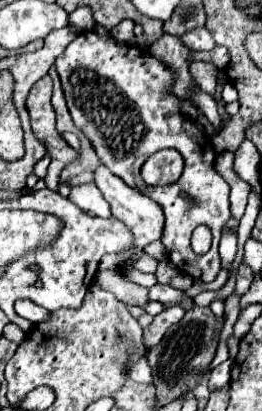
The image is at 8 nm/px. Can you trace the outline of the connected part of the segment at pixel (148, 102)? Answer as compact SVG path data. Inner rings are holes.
M93 31L79 33L67 45L65 53L57 57L55 67L63 83L73 123L91 139L103 165L129 187L139 189L163 207L165 231L161 241L167 247L169 261L177 271L187 273L193 279L205 283L215 281L221 269L219 241L227 221L233 217L231 203L227 203L227 183L221 175L215 175L215 151L211 149L211 139L205 137L193 121L185 119L179 113L177 99L167 95L167 89L173 85L171 71L139 47L129 47L115 39L101 39ZM165 113L171 113L171 117L165 117ZM165 147L177 149L185 159L183 187L145 189L141 167L149 155ZM183 193L187 193L193 203L185 201ZM197 225L207 225L213 233L213 245L203 255L197 255L191 249L191 233Z

